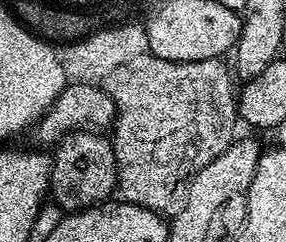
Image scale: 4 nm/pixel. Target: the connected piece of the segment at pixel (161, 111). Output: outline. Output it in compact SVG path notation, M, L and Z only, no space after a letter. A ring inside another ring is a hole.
M147 51L137 53L105 79L106 94L113 99L116 110L112 144L118 168L116 189L121 200L131 201L163 219L173 219L184 207L186 188L192 178L235 140L236 85L227 62L226 65L224 62L222 59L169 61Z

